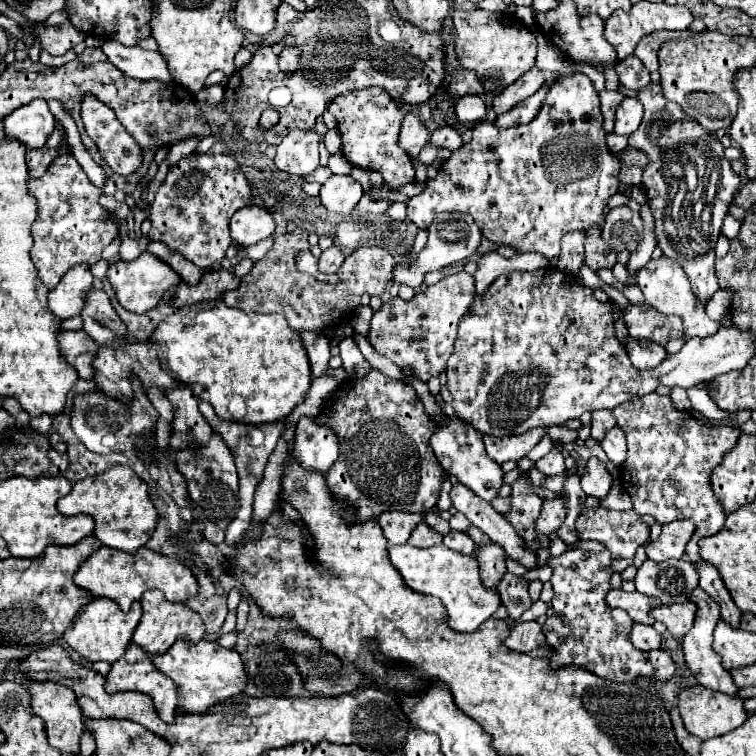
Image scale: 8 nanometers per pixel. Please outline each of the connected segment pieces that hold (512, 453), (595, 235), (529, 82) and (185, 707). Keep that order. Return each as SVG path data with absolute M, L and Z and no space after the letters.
M538 427L534 431L526 431L522 435L508 435L508 437L494 437L494 435L484 435L482 441L486 445L488 455L496 461L496 463L504 463L504 461L518 461L522 457L526 457L530 453L530 449L544 437L546 429Z
M590 227L586 229L586 265L592 269L592 271L598 271L602 267L614 267L616 263L616 253L604 245L604 241L600 239L600 227Z
M532 67L526 75L522 75L516 83L512 83L510 87L506 87L500 95L496 95L492 109L496 115L502 115L506 111L510 111L514 105L518 105L520 101L528 99L530 95L534 95L546 81L546 75L538 69Z
M178 639L170 651L164 655L152 657L158 671L168 675L178 687L178 707L186 713L206 713L210 707L244 693L248 675L244 661L236 649L226 649L216 641L200 641L196 645L184 643Z

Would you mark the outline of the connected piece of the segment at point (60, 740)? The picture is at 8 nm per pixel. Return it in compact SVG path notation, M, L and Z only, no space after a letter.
M44 681L44 683L28 683L28 689L32 693L32 709L38 717L44 719L46 723L46 737L48 743L62 753L80 753L80 735L84 731L84 719L82 711L78 707L78 699L70 687L62 687L60 683Z

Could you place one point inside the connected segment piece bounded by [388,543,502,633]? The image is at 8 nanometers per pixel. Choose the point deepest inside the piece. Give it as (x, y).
(454, 579)

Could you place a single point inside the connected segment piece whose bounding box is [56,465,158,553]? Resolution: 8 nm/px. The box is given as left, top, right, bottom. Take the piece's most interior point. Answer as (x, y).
(118, 500)

